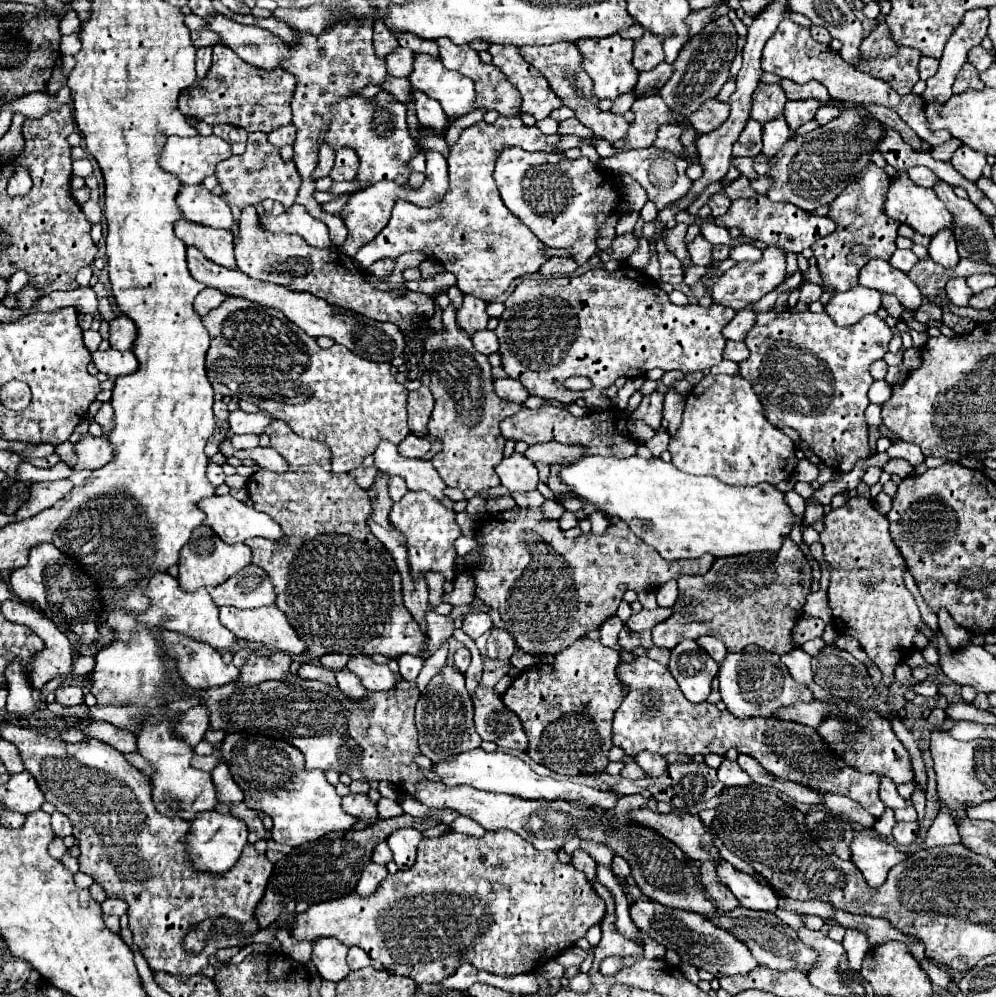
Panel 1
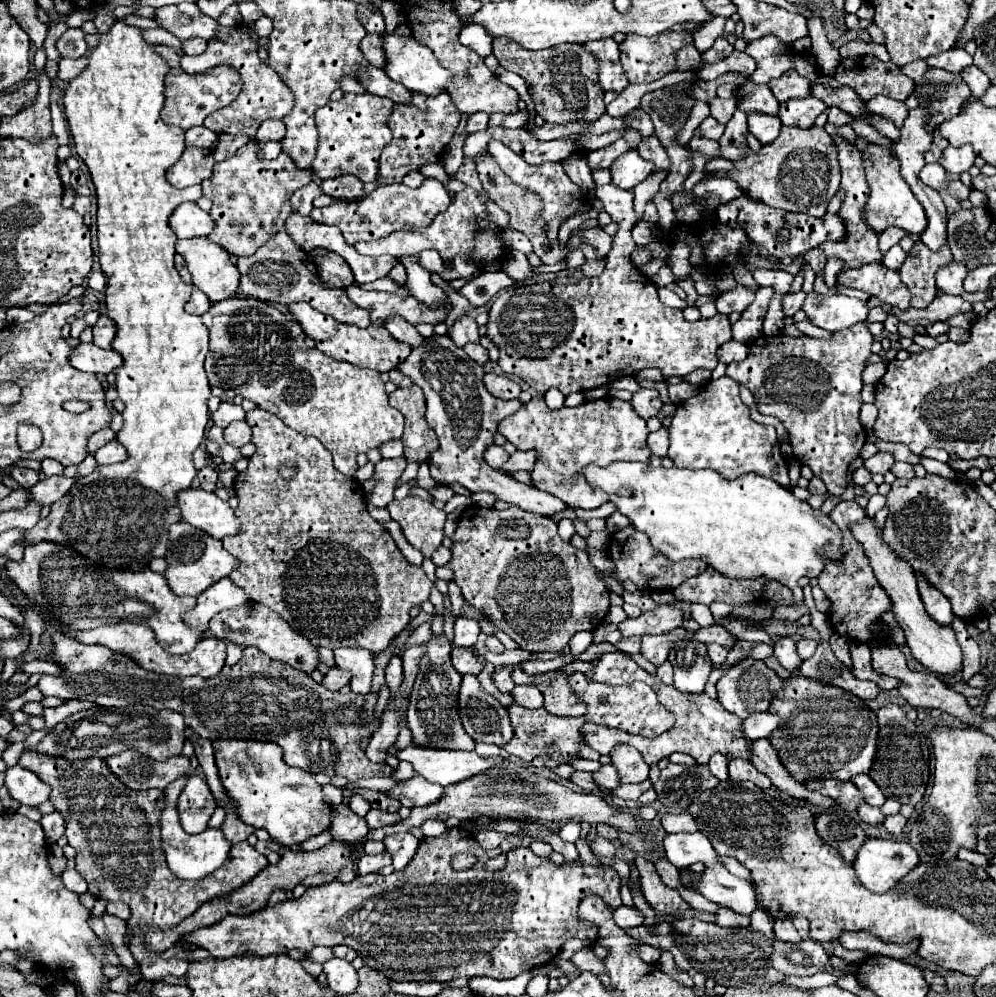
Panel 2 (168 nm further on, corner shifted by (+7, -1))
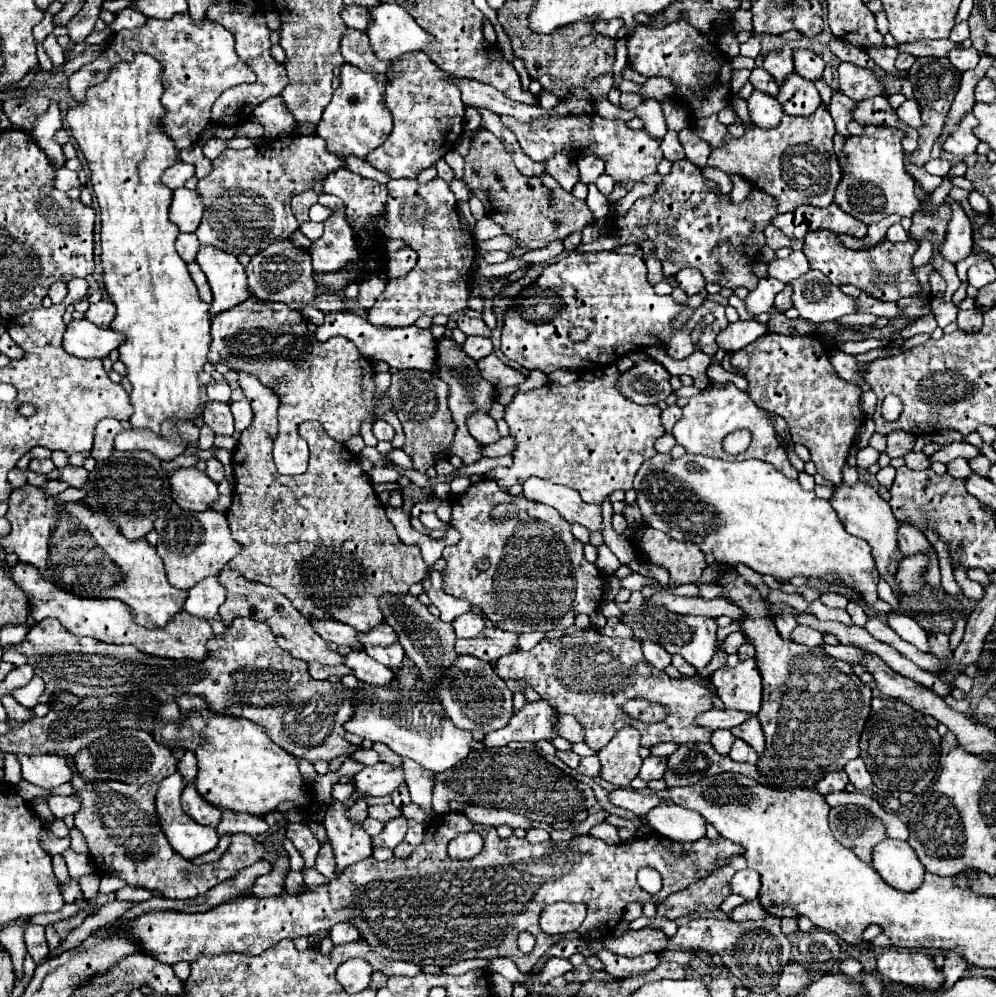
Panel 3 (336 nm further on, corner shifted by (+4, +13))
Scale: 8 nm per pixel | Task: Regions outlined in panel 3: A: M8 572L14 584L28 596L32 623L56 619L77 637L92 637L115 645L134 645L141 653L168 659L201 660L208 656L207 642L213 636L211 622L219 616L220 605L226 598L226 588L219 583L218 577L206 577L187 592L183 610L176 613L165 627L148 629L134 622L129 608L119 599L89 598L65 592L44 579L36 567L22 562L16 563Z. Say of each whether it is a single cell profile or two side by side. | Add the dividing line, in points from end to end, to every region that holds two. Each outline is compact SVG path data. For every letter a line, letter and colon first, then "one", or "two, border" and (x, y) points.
A: two, border (183, 610), (195, 616), (205, 618), (210, 622)

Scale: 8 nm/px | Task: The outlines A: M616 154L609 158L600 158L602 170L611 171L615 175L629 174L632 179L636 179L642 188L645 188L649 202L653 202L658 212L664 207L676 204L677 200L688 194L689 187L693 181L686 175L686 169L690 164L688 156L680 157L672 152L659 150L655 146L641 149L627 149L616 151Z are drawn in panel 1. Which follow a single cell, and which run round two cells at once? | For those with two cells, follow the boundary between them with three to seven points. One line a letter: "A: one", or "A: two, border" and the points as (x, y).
A: one

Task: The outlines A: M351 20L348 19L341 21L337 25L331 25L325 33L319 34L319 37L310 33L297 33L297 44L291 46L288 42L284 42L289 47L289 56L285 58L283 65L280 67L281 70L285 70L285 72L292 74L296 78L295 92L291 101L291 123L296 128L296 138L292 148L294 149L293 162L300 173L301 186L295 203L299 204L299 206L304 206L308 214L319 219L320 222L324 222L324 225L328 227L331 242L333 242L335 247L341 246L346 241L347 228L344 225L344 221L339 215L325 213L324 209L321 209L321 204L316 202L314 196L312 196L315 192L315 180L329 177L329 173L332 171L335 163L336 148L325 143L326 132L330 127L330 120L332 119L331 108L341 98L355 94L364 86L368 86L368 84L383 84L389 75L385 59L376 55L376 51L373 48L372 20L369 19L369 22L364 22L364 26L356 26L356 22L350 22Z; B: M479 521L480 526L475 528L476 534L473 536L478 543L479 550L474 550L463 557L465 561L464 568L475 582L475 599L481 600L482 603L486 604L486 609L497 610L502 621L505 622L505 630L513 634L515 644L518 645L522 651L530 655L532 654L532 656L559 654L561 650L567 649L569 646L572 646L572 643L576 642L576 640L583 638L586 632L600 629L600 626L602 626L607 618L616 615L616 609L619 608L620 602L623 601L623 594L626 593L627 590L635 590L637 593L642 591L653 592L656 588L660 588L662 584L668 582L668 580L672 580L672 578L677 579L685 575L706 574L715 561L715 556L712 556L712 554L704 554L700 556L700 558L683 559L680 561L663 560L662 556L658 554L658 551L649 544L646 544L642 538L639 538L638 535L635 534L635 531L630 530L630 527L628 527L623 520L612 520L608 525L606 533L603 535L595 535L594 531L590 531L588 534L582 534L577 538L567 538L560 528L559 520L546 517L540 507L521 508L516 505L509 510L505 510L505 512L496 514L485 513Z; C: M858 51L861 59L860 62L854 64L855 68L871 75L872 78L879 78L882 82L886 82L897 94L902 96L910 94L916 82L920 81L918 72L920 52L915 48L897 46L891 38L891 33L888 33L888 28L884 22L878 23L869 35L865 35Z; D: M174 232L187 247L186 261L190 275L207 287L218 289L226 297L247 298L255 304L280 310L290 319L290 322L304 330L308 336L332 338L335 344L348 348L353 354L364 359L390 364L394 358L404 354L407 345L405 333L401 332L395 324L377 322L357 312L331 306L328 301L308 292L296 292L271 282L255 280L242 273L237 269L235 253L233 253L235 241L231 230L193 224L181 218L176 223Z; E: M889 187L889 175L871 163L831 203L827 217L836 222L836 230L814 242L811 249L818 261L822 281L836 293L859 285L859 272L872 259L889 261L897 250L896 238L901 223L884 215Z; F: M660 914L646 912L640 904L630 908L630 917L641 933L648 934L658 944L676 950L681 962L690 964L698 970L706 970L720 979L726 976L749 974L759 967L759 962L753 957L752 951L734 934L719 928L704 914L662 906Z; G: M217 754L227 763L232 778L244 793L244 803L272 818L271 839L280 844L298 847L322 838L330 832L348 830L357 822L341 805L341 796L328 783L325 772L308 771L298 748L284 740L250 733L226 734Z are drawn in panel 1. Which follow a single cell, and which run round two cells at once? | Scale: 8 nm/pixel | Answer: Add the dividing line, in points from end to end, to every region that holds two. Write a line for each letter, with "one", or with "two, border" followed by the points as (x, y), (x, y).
A: two, border (324, 143), (318, 150), (317, 163), (311, 172), (310, 178), (314, 181)
B: one
C: one
D: two, border (187, 247), (195, 246), (211, 261), (236, 269)
E: one
F: one
G: one

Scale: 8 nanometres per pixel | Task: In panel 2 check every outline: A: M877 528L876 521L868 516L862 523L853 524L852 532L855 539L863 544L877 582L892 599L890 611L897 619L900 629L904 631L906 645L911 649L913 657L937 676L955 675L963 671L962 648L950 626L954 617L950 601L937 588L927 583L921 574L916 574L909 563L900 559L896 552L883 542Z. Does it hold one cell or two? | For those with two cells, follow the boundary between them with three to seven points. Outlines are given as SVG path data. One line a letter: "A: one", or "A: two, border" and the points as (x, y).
A: two, border (916, 574), (917, 590), (926, 612), (936, 622), (949, 626)

